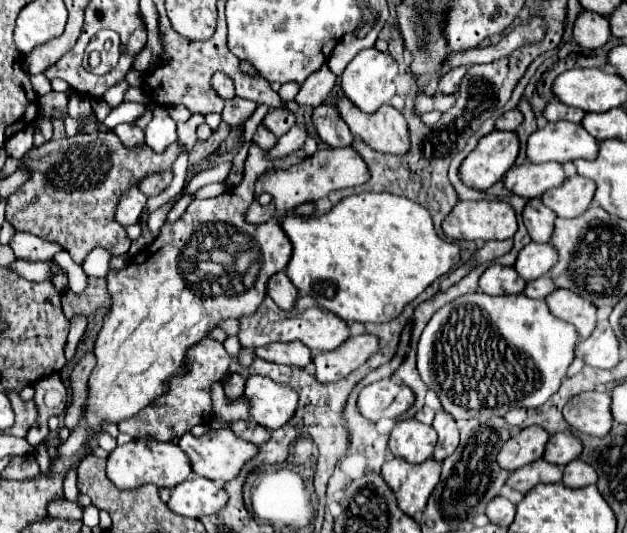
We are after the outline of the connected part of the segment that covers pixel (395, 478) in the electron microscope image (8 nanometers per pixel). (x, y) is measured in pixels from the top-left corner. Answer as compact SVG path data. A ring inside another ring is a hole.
M388 458L382 466L382 476L388 480L404 514L414 516L424 510L428 496L440 480L442 464L434 458L424 460L422 464L410 464L402 458Z

